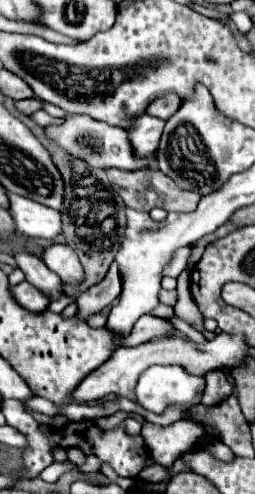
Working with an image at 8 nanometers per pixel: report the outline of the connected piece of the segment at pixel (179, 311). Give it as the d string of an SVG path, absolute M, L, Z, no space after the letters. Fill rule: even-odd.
M182 271L182 275L178 277L178 303L174 307L174 313L198 329L198 327L202 327L202 319L200 319L200 311L192 299L190 291L188 291L188 279L190 279L190 271Z

